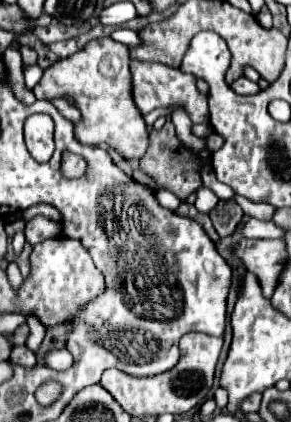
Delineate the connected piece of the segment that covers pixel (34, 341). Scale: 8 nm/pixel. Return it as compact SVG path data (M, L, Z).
M24 315L26 317L26 323L28 323L28 327L30 327L30 335L28 335L28 341L26 341L26 345L28 345L28 349L32 349L34 353L38 351L38 347L40 347L40 343L42 343L42 339L44 339L44 331L46 331L46 327L42 327L42 323L38 321L38 317L34 315Z

